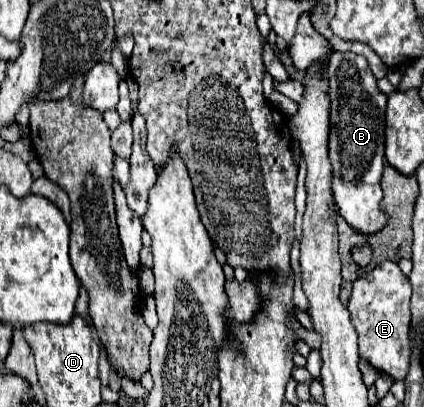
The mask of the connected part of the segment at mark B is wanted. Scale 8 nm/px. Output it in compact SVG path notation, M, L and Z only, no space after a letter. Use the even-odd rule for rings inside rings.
M332 53L330 55L330 161L334 169L332 177L332 189L334 199L338 203L340 215L346 219L346 223L364 235L378 233L388 223L388 213L382 211L382 189L380 189L380 177L384 169L384 111L388 97L378 89L376 77L372 75L368 61L362 55L356 53Z

